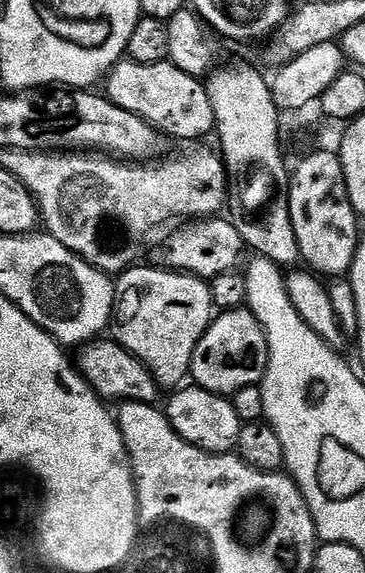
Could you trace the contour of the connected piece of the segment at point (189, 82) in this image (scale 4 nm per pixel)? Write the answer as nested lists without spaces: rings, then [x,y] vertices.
[[[126,58],[110,69],[110,75],[104,80],[105,84],[105,95],[112,103],[136,114],[163,137],[198,140],[201,136],[210,136],[215,131],[212,104],[206,93],[205,83],[172,63],[137,64]]]

